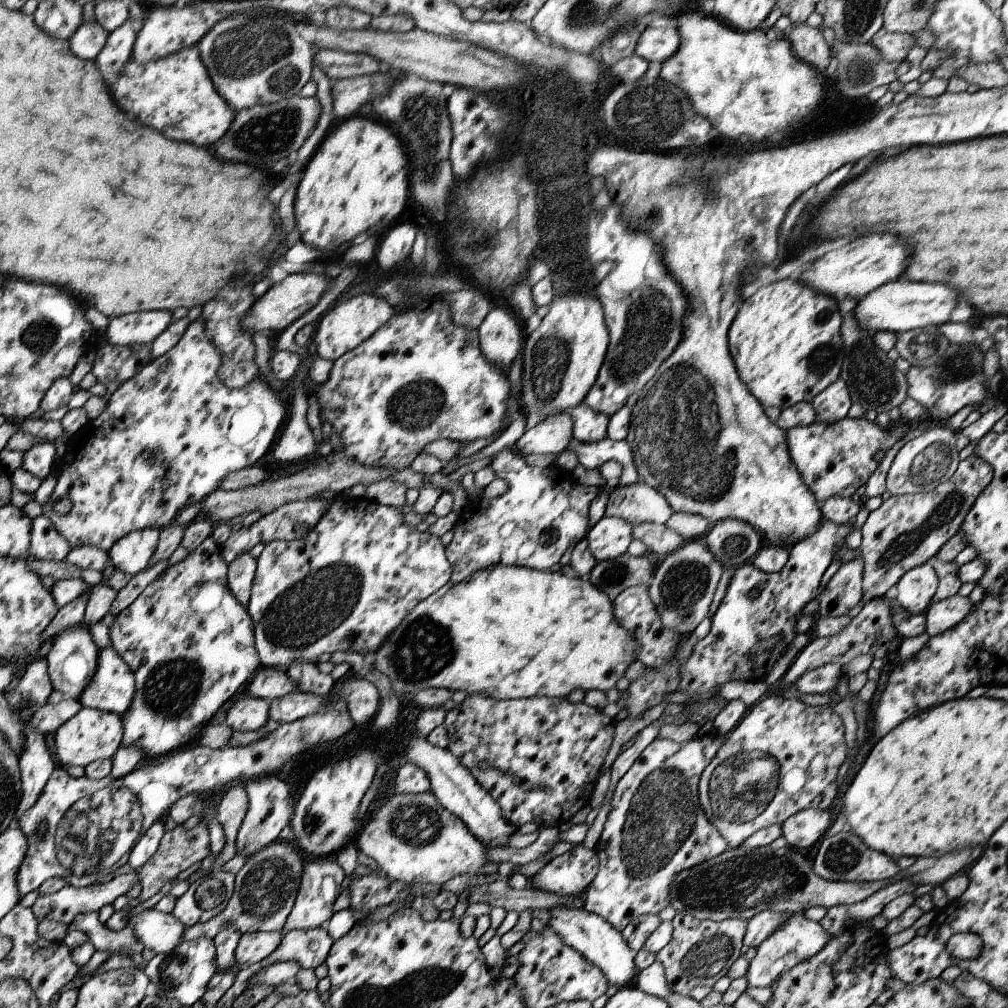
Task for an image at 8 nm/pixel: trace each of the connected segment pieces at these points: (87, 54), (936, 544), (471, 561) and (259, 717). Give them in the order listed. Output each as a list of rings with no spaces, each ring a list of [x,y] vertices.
[[[90,20],[90,22],[82,22],[78,30],[72,34],[72,38],[67,41],[72,44],[72,52],[78,58],[95,60],[96,56],[100,54],[100,50],[104,48],[108,35],[98,21]]]
[[[971,454],[960,461],[948,482],[938,484],[930,492],[892,495],[879,508],[870,512],[860,527],[862,542],[859,550],[864,559],[862,602],[867,603],[882,596],[906,572],[932,561],[944,543],[962,528],[966,514],[992,480],[993,472],[991,464]]]
[[[505,449],[494,454],[488,468],[494,470],[497,478],[504,478],[508,482],[508,492],[492,499],[482,497],[479,500],[470,501],[461,512],[455,526],[454,536],[449,546],[445,548],[446,558],[452,566],[450,582],[460,584],[468,582],[474,572],[496,568],[496,566],[528,567],[540,571],[550,571],[554,564],[560,562],[560,558],[566,554],[570,546],[574,546],[584,538],[591,530],[588,522],[591,502],[600,494],[612,492],[613,484],[606,486],[580,486],[571,471],[562,469],[556,463],[546,468],[530,466],[526,464],[524,455],[520,455],[514,449]]]
[[[252,695],[240,696],[226,712],[225,723],[232,728],[232,730],[238,730],[238,732],[256,732],[260,730],[264,724],[270,724],[270,700],[254,697]]]

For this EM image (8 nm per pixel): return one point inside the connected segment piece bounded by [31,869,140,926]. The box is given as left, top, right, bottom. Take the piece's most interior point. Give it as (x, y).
(63, 906)

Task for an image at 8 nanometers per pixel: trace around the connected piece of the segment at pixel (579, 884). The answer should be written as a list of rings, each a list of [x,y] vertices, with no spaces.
[[[582,844],[548,861],[535,875],[532,880],[528,880],[528,885],[540,888],[541,891],[555,893],[563,896],[581,896],[590,886],[590,882],[598,874],[599,860],[595,849],[588,849]]]

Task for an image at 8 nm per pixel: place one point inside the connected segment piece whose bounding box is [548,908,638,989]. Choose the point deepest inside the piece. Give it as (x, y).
(603, 946)

